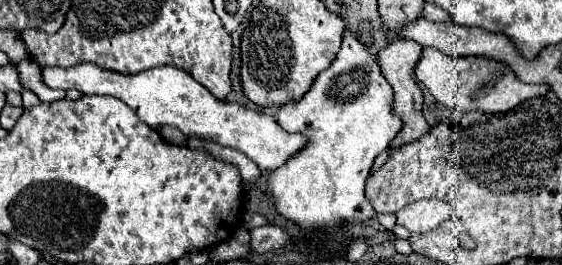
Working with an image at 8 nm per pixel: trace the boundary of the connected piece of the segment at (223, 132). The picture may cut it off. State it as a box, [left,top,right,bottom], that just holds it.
[42,63,308,171]

